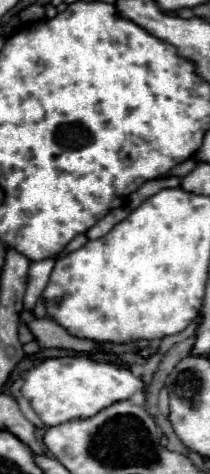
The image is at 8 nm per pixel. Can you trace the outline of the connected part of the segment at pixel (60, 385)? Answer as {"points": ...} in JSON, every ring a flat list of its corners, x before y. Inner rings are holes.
{"points":[[66,356,66,358,48,358,36,368,28,370,22,384,22,396,30,402,34,412,48,428,74,418,94,416,96,412,108,408,108,404,128,400,142,388,144,388,142,380,126,366,116,366,110,362,94,362,86,356]]}

